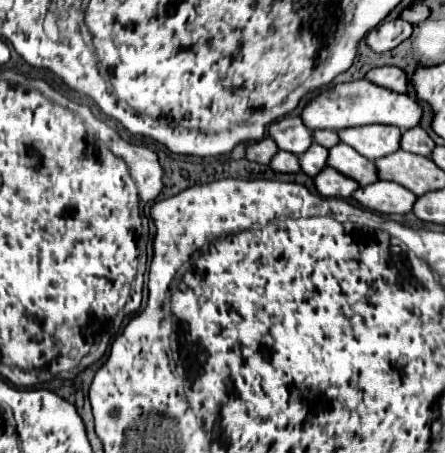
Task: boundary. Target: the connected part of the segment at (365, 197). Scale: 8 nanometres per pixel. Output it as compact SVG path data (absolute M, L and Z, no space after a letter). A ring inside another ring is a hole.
M376 181L372 185L360 187L354 193L354 199L362 203L366 209L372 209L376 213L410 213L412 205L416 203L416 195L408 191L406 187L400 187L398 183L388 183L388 181Z

